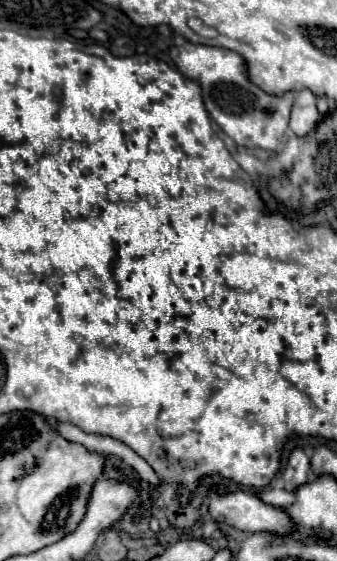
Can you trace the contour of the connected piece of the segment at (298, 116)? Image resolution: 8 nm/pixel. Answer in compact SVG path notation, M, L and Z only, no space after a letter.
M302 89L294 95L294 107L292 107L292 115L290 115L290 129L298 135L304 137L310 131L314 131L314 127L320 123L320 115L316 109L316 97L308 91Z

